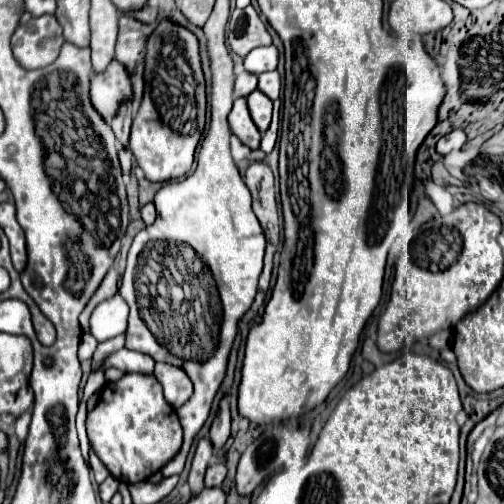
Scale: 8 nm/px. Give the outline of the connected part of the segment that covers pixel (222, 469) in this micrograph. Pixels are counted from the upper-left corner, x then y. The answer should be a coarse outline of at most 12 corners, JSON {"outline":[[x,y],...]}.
{"outline":[[210,464],[204,484],[208,488],[222,486],[226,478],[224,464]]}

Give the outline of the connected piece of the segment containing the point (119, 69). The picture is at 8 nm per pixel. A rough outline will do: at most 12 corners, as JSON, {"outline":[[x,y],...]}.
{"outline":[[116,58],[92,72],[92,108],[110,122],[132,96],[132,80]]}

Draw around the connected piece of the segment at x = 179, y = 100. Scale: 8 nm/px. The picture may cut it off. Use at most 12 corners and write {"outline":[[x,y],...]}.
{"outline":[[196,36],[146,44],[130,150],[150,182],[184,176],[206,124]]}

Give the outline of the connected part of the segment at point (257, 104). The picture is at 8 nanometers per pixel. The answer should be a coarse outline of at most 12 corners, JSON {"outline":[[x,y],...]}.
{"outline":[[260,90],[248,98],[248,112],[260,132],[268,130],[272,100]]}

